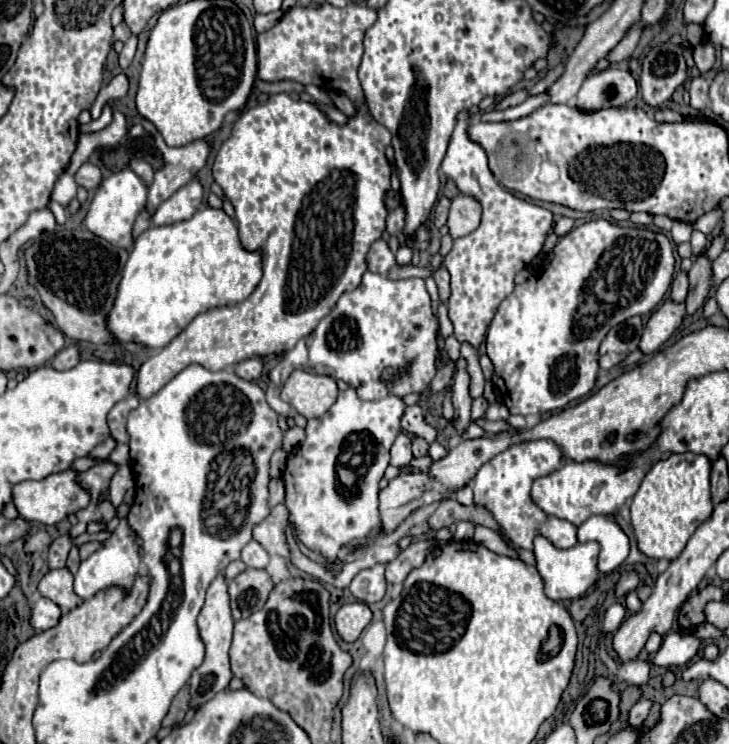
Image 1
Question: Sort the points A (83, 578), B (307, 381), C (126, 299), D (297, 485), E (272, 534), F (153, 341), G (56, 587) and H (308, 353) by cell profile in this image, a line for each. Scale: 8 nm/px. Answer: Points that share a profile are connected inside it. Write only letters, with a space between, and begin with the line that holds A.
A
B
C F
D
E
G
H

